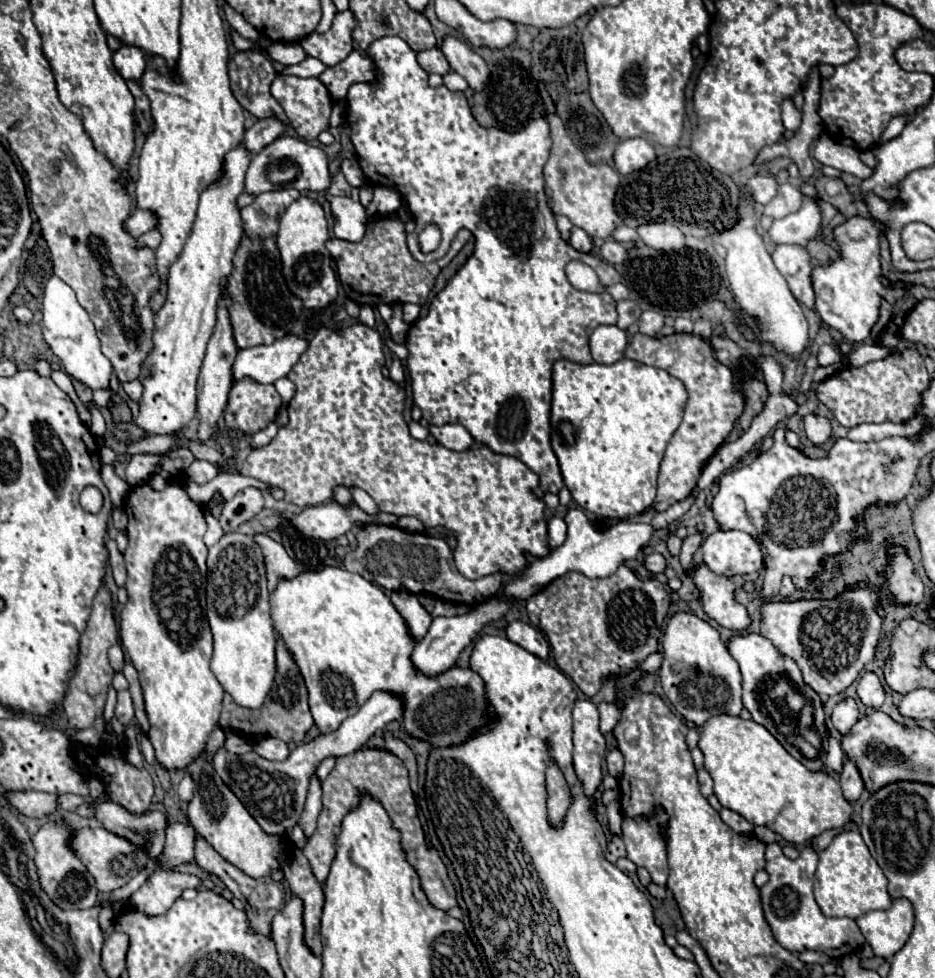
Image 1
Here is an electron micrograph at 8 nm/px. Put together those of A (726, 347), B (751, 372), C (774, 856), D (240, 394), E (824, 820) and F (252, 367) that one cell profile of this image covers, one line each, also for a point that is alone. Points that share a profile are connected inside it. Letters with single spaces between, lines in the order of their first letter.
A B
C
D
E
F

